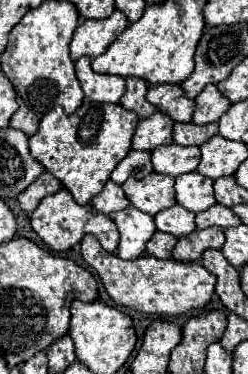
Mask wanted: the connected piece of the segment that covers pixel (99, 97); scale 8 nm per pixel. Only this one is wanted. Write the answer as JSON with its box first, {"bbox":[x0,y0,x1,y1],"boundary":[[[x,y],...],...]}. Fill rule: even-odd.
{"bbox":[76,58,124,104],"boundary":[[[80,58],[76,64],[76,78],[84,90],[84,98],[90,102],[118,104],[124,94],[124,78],[112,78],[106,74],[96,74],[90,68],[88,58]]]}

